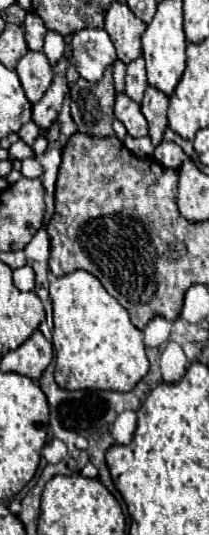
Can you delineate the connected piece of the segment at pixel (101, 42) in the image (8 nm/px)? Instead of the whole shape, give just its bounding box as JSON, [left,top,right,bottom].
[72,27,116,81]

